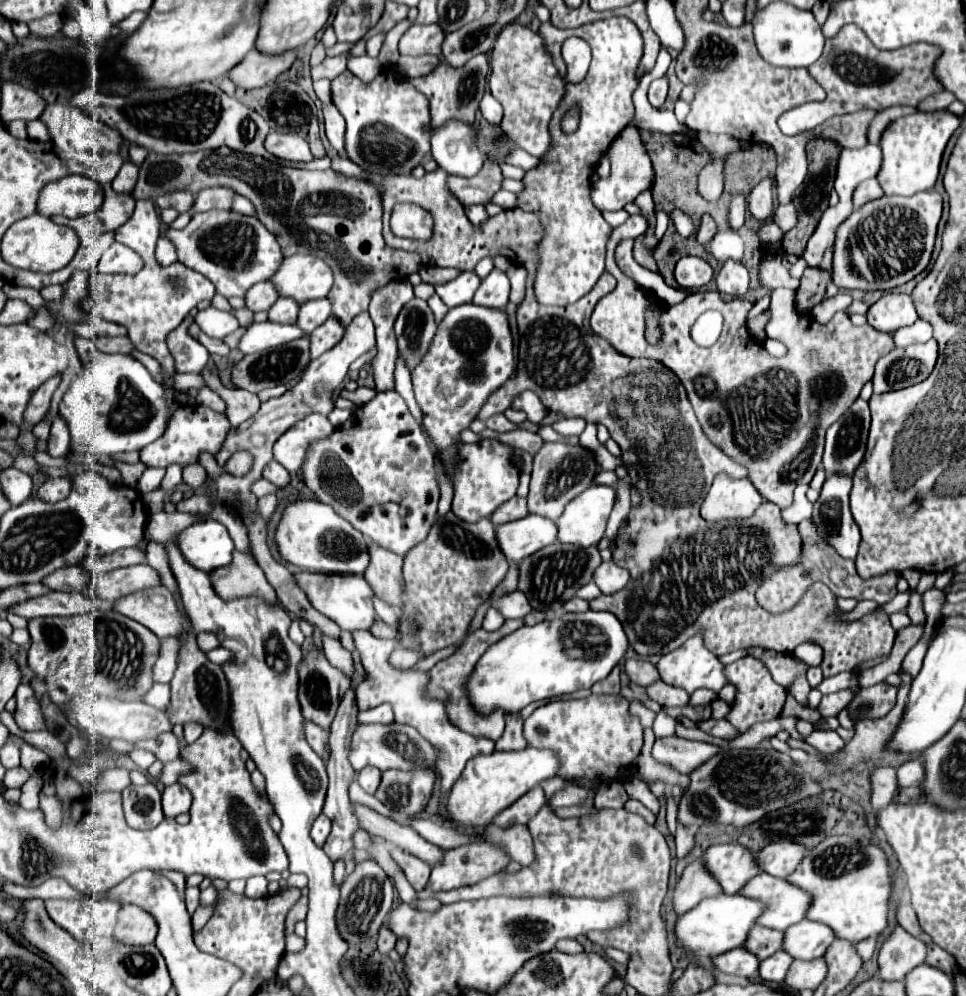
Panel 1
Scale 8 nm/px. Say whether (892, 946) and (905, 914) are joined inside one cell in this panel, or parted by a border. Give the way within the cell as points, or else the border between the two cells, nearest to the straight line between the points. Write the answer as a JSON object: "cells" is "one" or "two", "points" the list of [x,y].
{"cells":"two","points":[[898,923],[909,931],[910,934],[925,942],[926,945]]}

